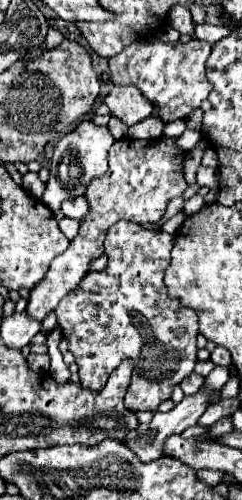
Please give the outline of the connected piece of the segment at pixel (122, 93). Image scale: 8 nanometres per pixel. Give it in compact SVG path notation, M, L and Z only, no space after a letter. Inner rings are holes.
M114 86L104 96L104 104L110 108L110 116L120 118L128 126L134 126L152 114L152 104L136 86Z

